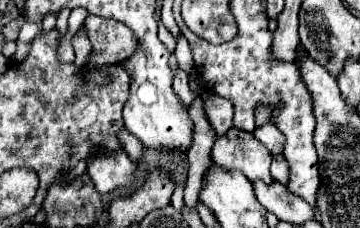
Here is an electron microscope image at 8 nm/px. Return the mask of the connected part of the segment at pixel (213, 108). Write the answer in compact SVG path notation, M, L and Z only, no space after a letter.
M206 93L204 109L206 109L206 117L218 137L224 135L232 127L232 103L226 101L224 97L218 97L216 93Z

